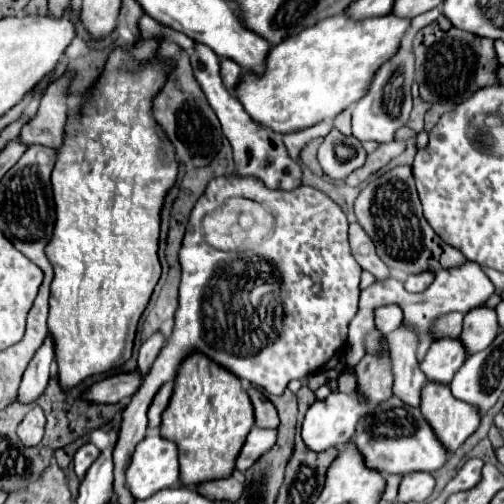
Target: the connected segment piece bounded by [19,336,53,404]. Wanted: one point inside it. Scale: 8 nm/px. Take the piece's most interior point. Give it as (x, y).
(37, 375)

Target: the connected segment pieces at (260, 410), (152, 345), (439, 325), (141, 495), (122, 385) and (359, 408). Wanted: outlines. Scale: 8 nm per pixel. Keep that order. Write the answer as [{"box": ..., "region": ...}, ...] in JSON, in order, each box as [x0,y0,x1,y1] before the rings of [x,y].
[{"box":[247,386,279,428],"region":[[[253,386],[247,388],[247,394],[249,394],[253,410],[255,410],[255,424],[259,428],[277,428],[279,426],[279,416],[277,416],[275,406]]]},{"box":[139,332,165,374],"region":[[[155,332],[153,336],[149,336],[149,338],[143,342],[143,346],[139,348],[139,370],[141,370],[143,374],[149,372],[153,360],[155,360],[157,354],[161,352],[163,344],[165,344],[165,336],[163,336],[161,332]]]},{"box":[435,312,463,340],"region":[[[449,312],[447,316],[439,316],[439,320],[435,320],[435,340],[457,338],[461,334],[461,322],[463,314],[459,312]]]},{"box":[127,436,179,500],"region":[[[145,436],[131,456],[127,488],[135,500],[145,500],[159,490],[173,488],[179,480],[177,446],[161,436]]]},{"box":[85,370,143,404],"region":[[[139,370],[129,374],[117,374],[103,382],[97,382],[91,386],[89,392],[85,392],[85,400],[97,402],[97,404],[115,404],[125,398],[131,398],[135,390],[139,390],[143,380],[143,374]]]},{"box":[301,392,369,452],"region":[[[333,392],[323,402],[315,402],[307,410],[305,420],[303,420],[303,428],[301,428],[301,438],[303,438],[305,446],[313,452],[323,452],[323,450],[347,444],[355,434],[357,420],[361,418],[361,414],[367,412],[367,408],[369,406],[365,404],[365,400],[357,392],[353,392],[353,394]]]}]

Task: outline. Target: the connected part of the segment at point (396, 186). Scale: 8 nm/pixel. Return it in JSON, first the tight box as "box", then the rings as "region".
{"box":[355,166,467,274],"region":[[[395,166],[389,172],[373,178],[355,200],[355,216],[367,236],[371,236],[379,258],[391,270],[419,274],[425,270],[459,268],[463,262],[467,262],[467,258],[459,250],[445,244],[423,218],[411,166]]]}

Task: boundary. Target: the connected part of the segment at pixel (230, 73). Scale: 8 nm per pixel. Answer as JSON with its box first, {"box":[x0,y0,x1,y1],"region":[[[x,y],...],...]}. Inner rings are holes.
{"box":[221,58,243,90],"region":[[[221,58],[221,78],[223,78],[223,84],[225,84],[229,90],[239,84],[241,74],[243,74],[243,70],[241,70],[233,60]]]}

